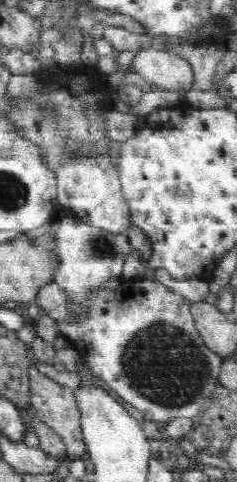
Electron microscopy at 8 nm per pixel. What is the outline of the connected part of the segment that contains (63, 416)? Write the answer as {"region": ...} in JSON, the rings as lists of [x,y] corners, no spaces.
{"region":[[[33,361],[27,365],[27,373],[30,381],[30,403],[39,419],[63,438],[66,443],[66,451],[71,459],[81,456],[86,451],[86,443],[82,434],[80,407],[76,398],[77,389],[61,385],[51,377],[41,374]]]}

